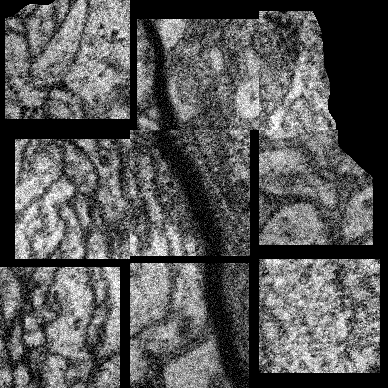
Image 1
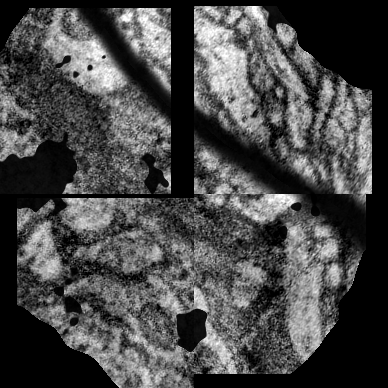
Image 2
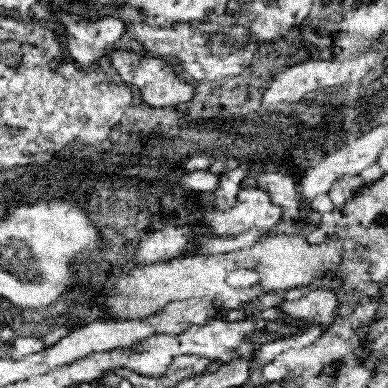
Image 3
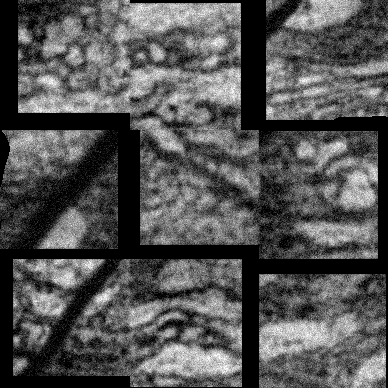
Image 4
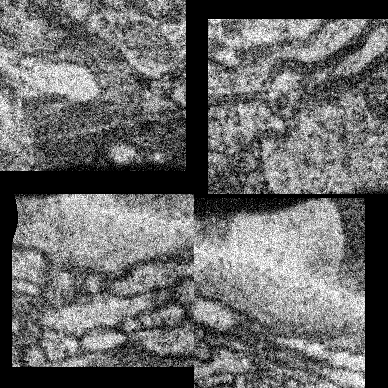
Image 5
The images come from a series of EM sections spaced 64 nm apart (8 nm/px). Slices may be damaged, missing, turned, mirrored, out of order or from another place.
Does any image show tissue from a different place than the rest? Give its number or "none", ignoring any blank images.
none

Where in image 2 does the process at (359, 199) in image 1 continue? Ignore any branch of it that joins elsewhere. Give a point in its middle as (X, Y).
(38, 257)

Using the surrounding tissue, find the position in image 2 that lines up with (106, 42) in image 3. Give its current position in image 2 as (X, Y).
(59, 251)

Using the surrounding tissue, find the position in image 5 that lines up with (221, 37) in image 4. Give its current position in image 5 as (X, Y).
(32, 265)

